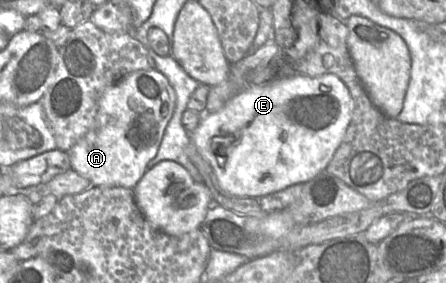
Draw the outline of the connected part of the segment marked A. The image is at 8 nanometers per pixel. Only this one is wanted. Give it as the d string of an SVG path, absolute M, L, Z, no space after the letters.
M156 69L150 70L139 70L127 74L121 78L118 82L108 87L100 101L99 108L96 117L96 123L94 127L78 141L69 151L68 155L70 158L71 169L79 173L81 176L88 179L92 186L120 186L129 189L133 189L139 180L143 177L146 172L146 166L150 160L152 160L158 152L165 128L173 116L176 106L176 94L168 79Z

